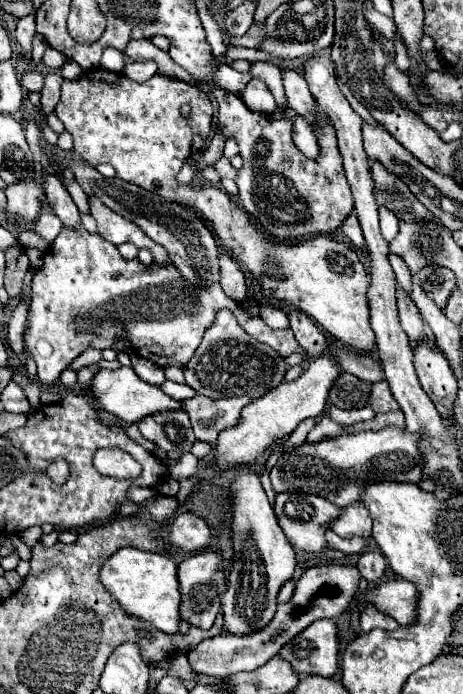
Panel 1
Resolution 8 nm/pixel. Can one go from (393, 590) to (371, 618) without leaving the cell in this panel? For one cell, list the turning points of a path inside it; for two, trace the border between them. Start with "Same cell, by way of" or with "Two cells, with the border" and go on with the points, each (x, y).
Two cells, with the border (364, 604), (375, 605), (377, 607), (377, 610), (383, 611), (385, 614), (391, 615), (401, 626)

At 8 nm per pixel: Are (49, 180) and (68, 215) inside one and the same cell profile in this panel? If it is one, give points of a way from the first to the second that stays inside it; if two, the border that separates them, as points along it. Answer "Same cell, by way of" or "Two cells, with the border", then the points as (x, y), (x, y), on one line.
Same cell, by way of (61, 197)

